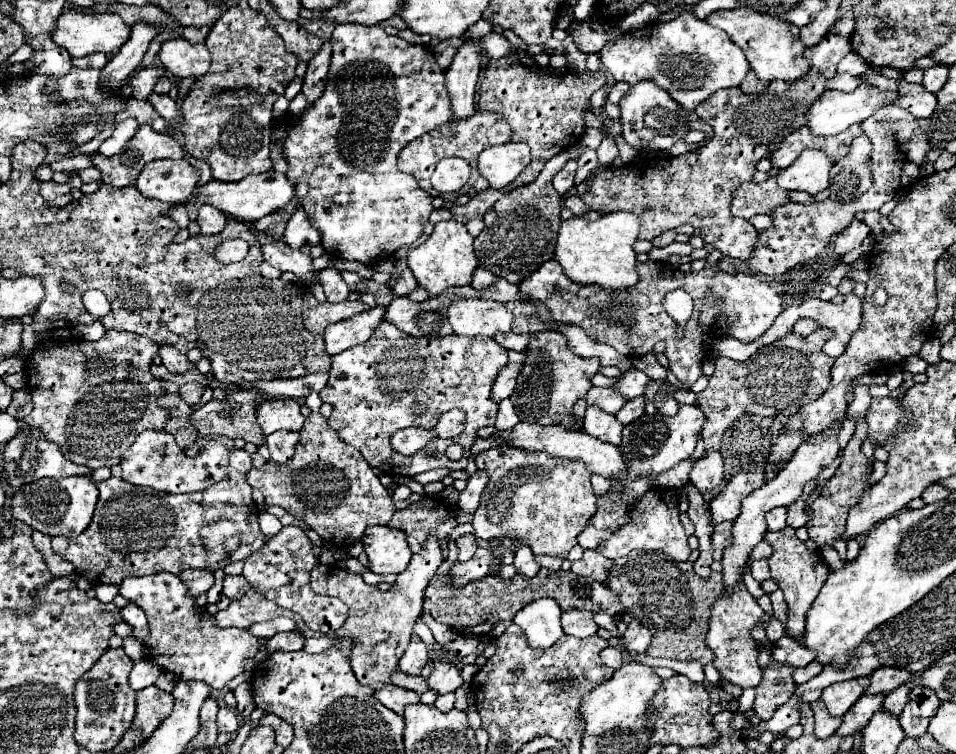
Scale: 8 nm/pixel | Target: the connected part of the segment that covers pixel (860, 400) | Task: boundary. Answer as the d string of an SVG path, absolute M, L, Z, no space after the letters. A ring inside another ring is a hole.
M856 386L854 388L854 400L848 404L848 410L846 410L846 416L850 420L854 420L856 416L866 416L868 408L870 408L870 402L872 402L872 396L870 396L870 390L868 386Z

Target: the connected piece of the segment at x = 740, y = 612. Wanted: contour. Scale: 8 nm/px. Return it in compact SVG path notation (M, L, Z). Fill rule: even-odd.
M744 582L734 586L732 596L720 596L712 606L710 630L706 634L706 646L714 652L714 666L720 672L720 678L736 684L740 688L756 688L762 680L762 670L756 662L758 658L758 642L752 638L752 630L762 622L764 610L758 602L748 594Z

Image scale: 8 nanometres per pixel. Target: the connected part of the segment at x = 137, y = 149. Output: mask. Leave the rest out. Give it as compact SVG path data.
M140 126L138 132L134 134L134 138L128 142L128 146L122 150L122 154L114 156L114 158L106 158L102 154L94 154L94 164L96 168L102 172L102 182L104 184L112 184L112 186L130 186L136 180L136 174L142 172L142 168L152 162L152 160L162 160L162 158L170 158L170 160L178 160L184 158L184 148L180 146L180 142L170 136L170 134L158 134L154 132L150 126Z

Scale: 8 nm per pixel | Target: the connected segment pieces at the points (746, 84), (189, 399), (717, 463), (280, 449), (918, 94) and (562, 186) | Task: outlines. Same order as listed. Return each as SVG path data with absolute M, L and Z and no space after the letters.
M752 70L746 74L744 82L740 84L740 90L742 90L742 92L746 92L746 94L762 92L762 90L766 90L766 88L768 88L768 82L762 82L762 80L758 80L758 78L756 78L756 74L754 74Z
M190 382L190 384L182 384L178 394L180 398L188 404L188 406L196 406L202 398L202 392L204 392L204 386L202 384L196 384L196 382Z
M710 452L702 460L698 460L690 472L690 482L700 490L700 492L710 492L722 482L722 454L720 452Z
M274 432L266 438L266 446L270 450L270 460L276 464L286 464L294 456L294 446L298 444L298 432Z
M902 80L898 106L914 114L916 118L930 118L938 108L938 100L936 94L930 94L922 84L908 84Z
M568 160L568 164L564 164L564 168L554 176L554 188L564 196L572 186L574 186L574 174L576 174L576 160Z

